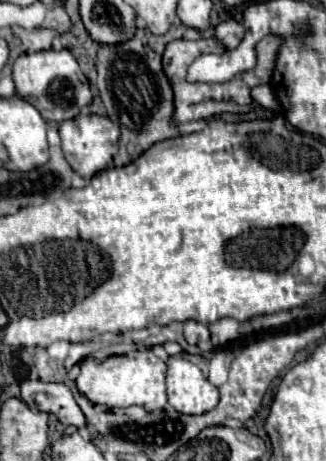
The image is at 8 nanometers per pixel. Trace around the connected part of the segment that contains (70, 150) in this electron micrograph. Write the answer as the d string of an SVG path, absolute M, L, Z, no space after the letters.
M95 113L77 115L75 119L63 121L59 125L59 135L61 135L61 149L63 149L67 163L71 163L73 171L79 173L83 179L89 181L95 173L113 165L113 157L117 155L119 127L115 123L111 123L111 119L95 115Z

